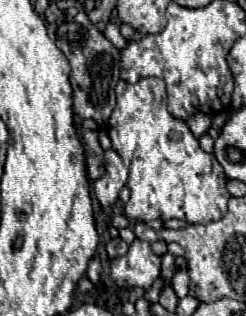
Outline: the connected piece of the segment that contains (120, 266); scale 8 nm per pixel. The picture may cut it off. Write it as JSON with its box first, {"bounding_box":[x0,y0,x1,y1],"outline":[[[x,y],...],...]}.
{"bounding_box":[112,239,160,289],"outline":[[[136,239],[124,257],[112,259],[112,279],[120,287],[148,289],[160,275],[160,257],[150,251],[148,241]]]}

